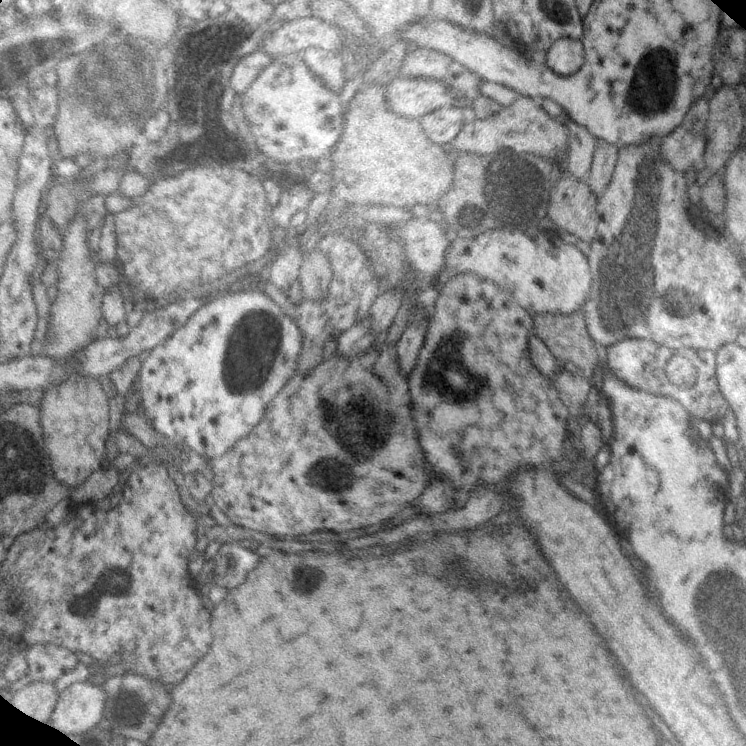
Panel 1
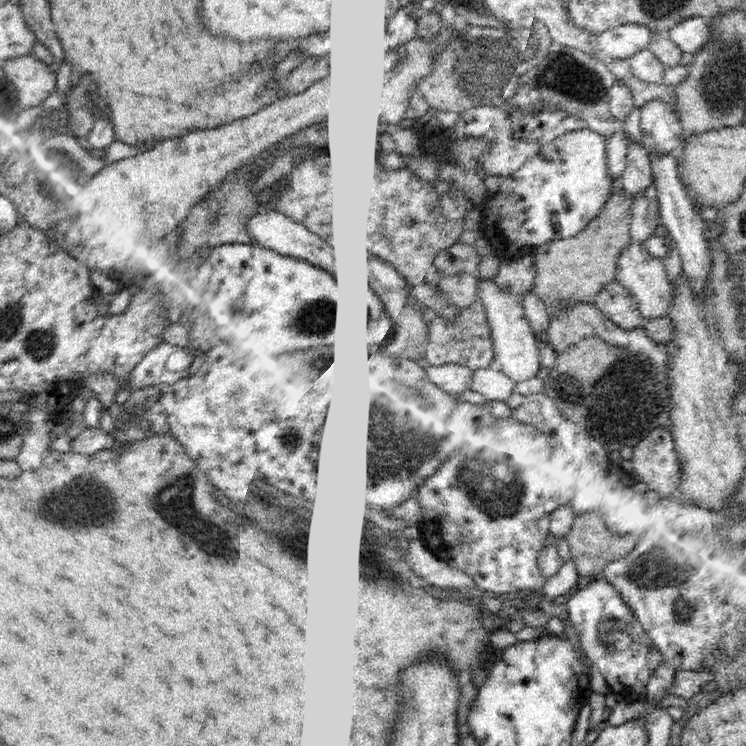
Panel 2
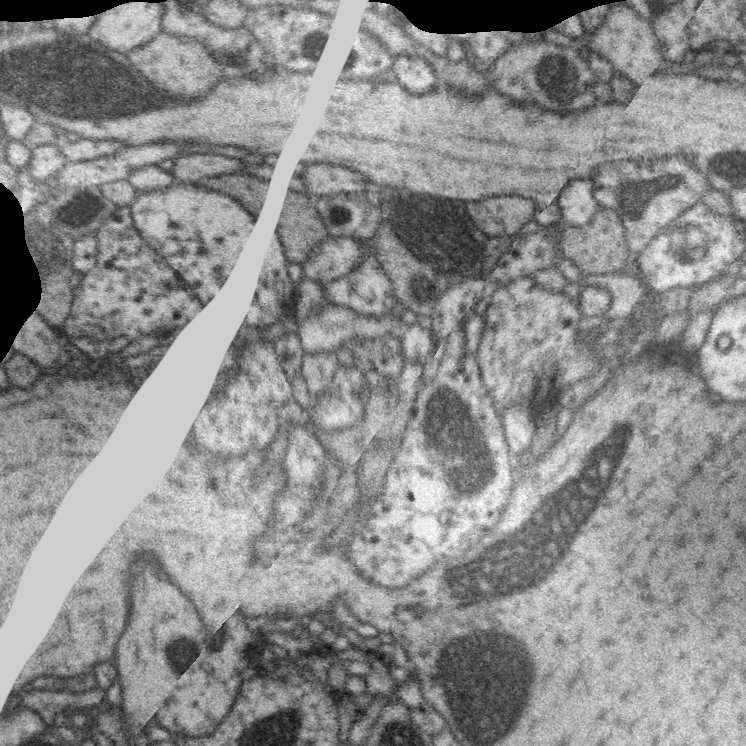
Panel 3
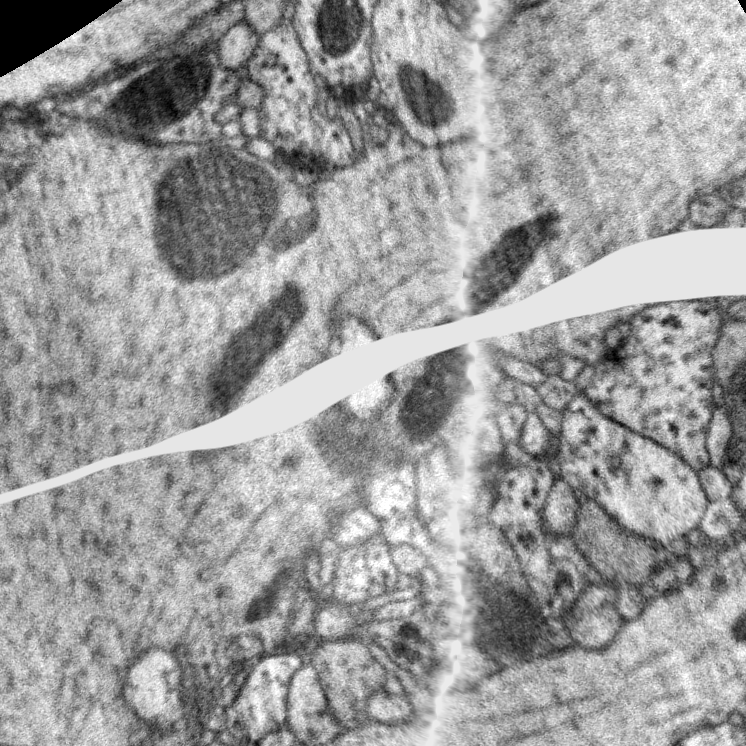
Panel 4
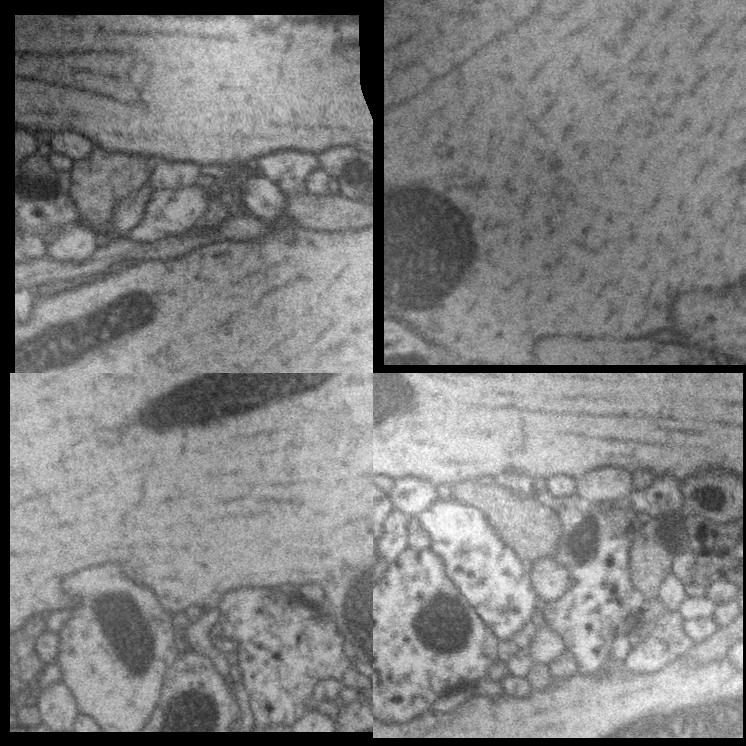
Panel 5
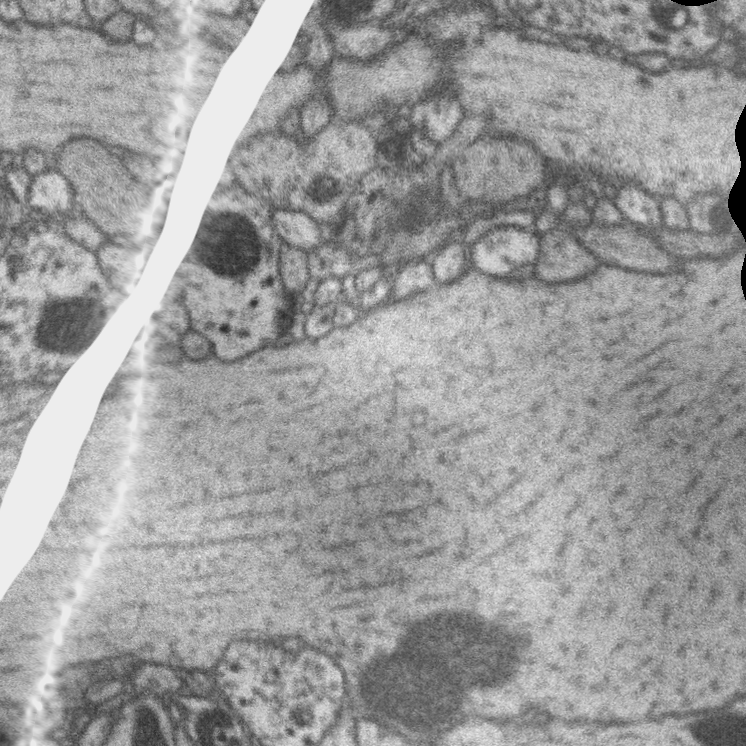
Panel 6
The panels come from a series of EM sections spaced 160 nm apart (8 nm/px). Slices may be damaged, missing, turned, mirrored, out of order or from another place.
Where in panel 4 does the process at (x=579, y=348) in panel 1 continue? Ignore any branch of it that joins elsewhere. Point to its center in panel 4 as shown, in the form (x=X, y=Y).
(x=347, y=671)

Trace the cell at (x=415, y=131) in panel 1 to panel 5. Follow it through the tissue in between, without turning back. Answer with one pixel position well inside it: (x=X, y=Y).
(x=531, y=528)

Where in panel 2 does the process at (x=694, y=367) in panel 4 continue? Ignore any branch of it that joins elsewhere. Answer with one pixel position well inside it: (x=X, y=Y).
(x=502, y=141)

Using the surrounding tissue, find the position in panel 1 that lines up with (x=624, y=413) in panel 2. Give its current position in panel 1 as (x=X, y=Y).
(x=516, y=197)

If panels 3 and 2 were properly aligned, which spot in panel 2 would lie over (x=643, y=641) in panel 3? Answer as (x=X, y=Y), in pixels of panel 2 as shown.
(x=179, y=675)

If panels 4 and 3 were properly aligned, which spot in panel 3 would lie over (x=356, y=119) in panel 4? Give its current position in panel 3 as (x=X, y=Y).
(x=303, y=657)

